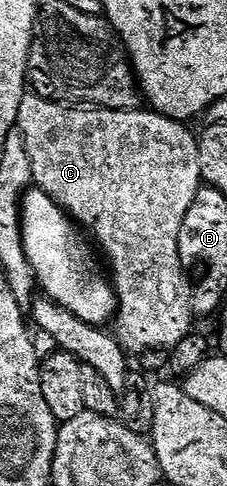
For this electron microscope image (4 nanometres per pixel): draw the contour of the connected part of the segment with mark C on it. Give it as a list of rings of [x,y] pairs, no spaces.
[[[35,93],[25,94],[16,125],[26,141],[26,153],[30,153],[33,184],[79,224],[108,258],[118,308],[114,334],[120,344],[132,353],[164,351],[178,345],[182,337],[193,334],[193,284],[184,276],[186,268],[178,253],[178,232],[182,230],[186,209],[190,209],[202,186],[197,136],[191,135],[181,120],[167,119],[159,111],[81,109],[76,105],[53,103]]]

